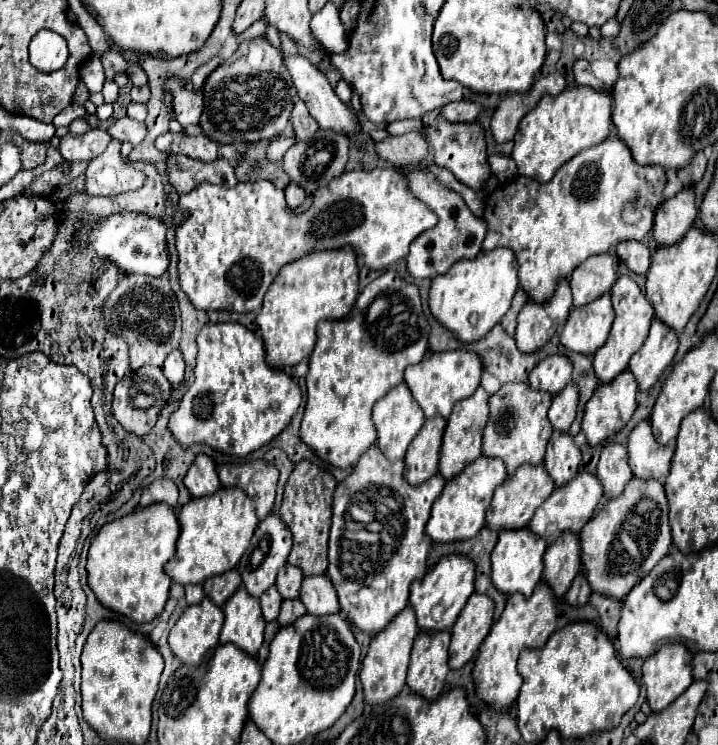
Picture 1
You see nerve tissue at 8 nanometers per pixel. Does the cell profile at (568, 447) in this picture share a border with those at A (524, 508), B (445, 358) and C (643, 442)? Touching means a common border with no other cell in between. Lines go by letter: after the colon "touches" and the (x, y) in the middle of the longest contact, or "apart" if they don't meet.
A: touches (548, 474)
B: apart
C: apart

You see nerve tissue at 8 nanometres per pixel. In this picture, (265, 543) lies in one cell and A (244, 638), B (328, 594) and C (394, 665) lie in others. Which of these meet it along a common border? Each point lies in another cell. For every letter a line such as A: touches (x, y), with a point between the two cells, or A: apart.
A: touches (249, 593)
B: apart
C: apart

